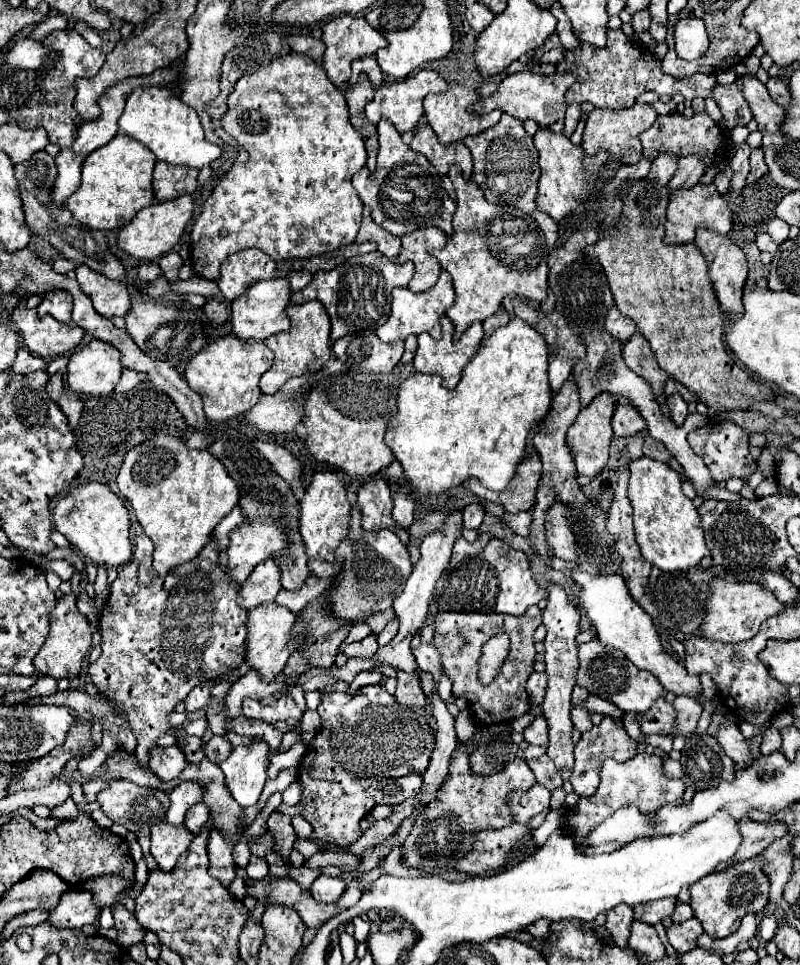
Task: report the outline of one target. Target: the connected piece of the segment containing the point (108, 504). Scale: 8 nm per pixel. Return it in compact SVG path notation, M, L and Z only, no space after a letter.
M91 481L75 487L67 497L61 497L53 509L55 529L63 533L71 545L95 565L119 567L131 561L129 511L123 501L103 483Z

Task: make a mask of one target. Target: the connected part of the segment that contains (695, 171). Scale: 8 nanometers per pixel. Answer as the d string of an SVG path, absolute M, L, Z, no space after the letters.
M697 155L681 157L677 161L677 171L669 181L669 191L693 187L703 173L705 173L705 165L701 163L701 159L697 159Z

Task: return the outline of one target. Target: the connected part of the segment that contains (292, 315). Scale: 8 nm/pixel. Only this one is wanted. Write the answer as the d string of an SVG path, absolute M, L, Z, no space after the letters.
M307 301L303 305L287 305L285 313L291 319L291 329L285 333L277 333L265 341L265 345L275 353L275 361L273 367L261 377L259 387L263 393L277 393L287 379L319 371L331 357L331 339L329 339L331 323L321 303Z

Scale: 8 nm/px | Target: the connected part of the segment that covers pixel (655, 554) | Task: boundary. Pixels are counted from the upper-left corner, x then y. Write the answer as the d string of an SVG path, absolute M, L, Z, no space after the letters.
M649 457L631 461L629 473L629 499L633 505L633 523L643 557L665 573L685 571L689 567L699 565L703 557L709 557L699 513L693 501L683 495L679 473L675 473L667 463L651 461Z

